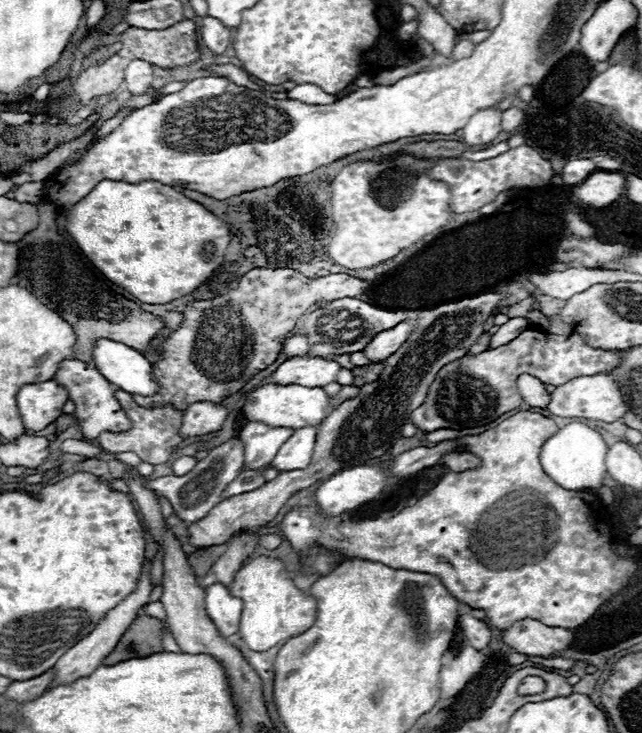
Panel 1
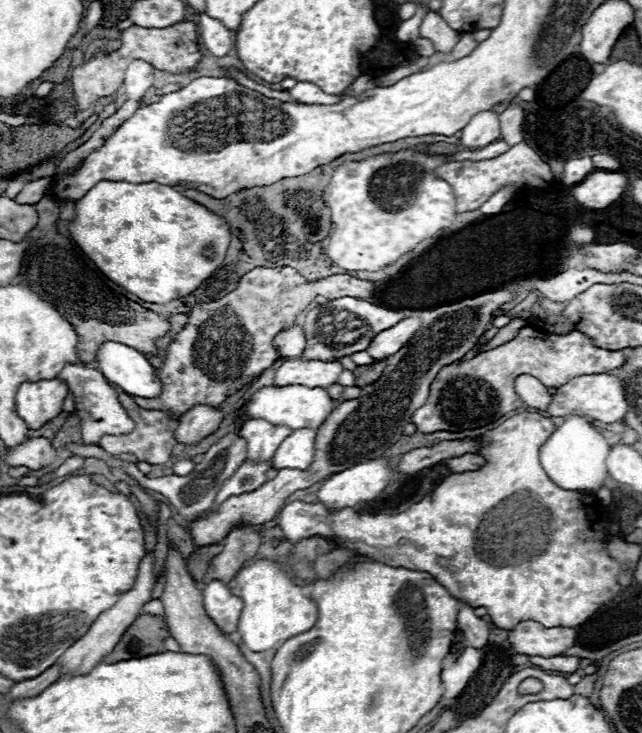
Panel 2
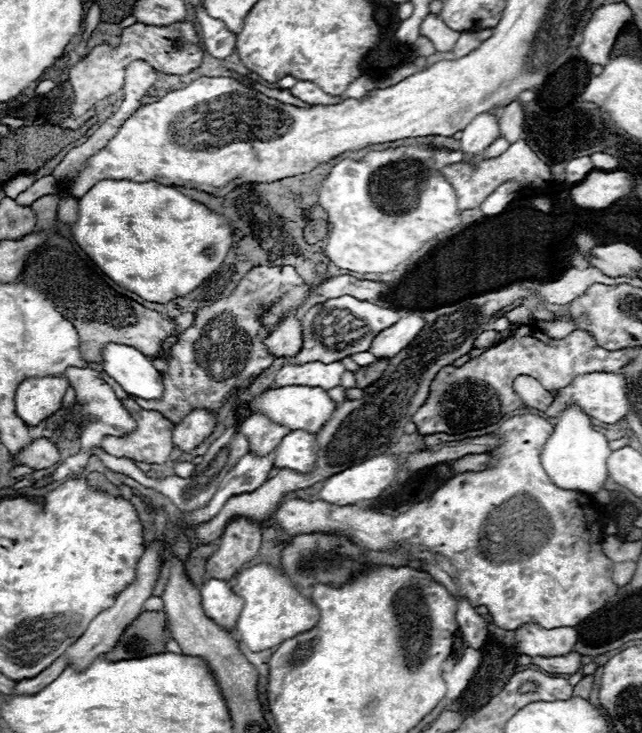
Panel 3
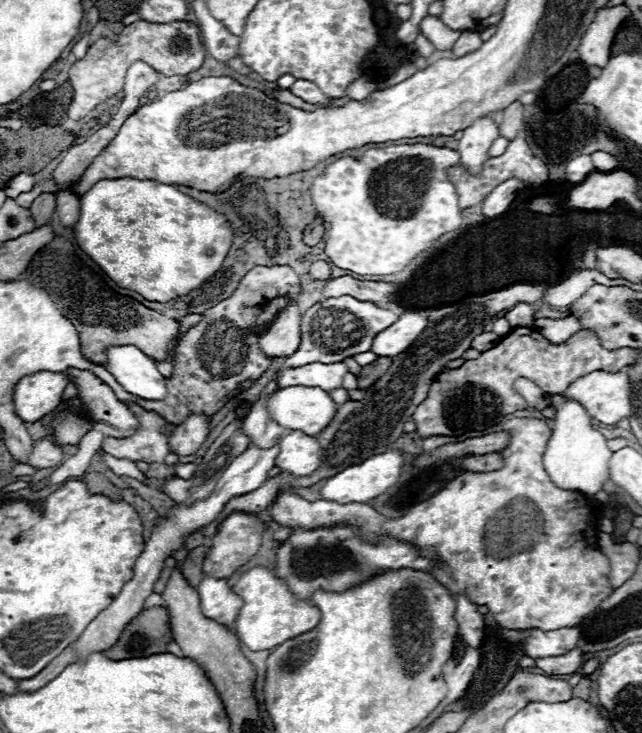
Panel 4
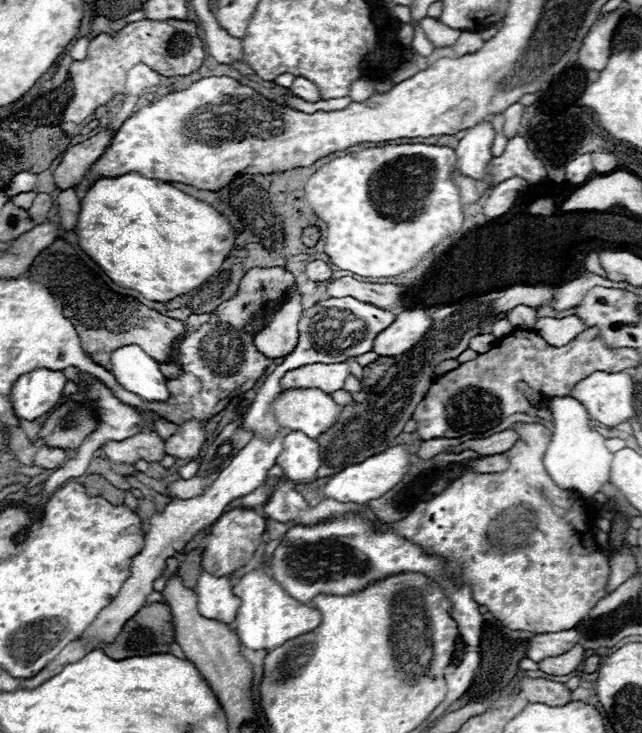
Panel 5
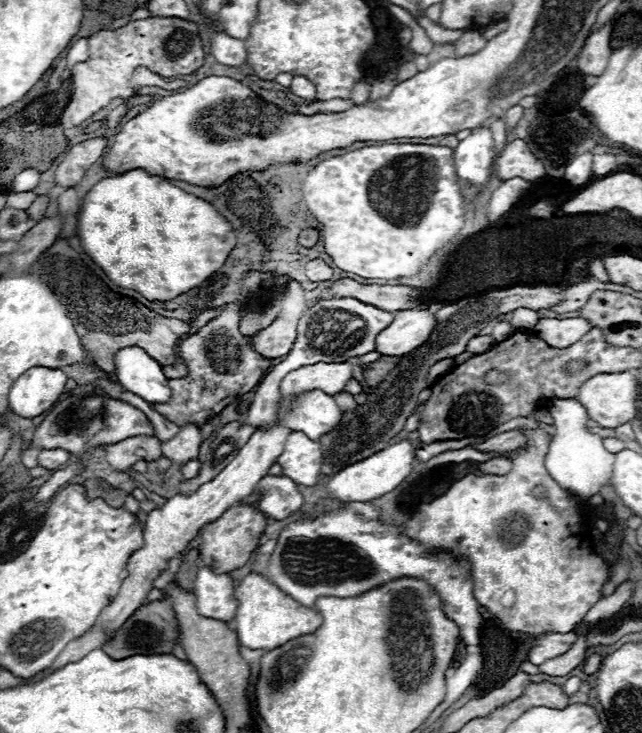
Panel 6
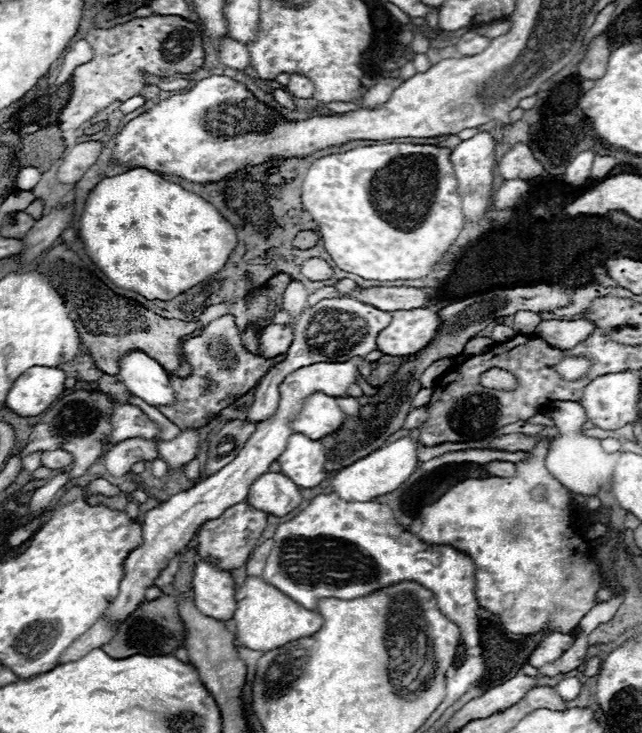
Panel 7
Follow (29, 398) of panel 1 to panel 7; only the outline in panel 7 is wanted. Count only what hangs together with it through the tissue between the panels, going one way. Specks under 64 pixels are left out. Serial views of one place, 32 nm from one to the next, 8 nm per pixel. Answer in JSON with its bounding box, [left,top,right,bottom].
[6,368,66,416]

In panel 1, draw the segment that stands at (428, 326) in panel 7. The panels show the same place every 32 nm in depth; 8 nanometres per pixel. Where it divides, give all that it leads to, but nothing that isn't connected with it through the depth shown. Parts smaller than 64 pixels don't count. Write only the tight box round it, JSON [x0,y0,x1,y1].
[362,320,416,364]

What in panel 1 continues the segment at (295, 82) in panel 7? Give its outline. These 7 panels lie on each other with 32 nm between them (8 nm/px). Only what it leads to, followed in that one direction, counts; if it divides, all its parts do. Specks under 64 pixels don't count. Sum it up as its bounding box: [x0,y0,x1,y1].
[288,84,338,106]

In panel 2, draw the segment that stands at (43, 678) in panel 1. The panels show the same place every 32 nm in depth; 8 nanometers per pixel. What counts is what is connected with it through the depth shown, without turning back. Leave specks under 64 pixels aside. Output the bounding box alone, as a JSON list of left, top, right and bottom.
[8,662,60,698]

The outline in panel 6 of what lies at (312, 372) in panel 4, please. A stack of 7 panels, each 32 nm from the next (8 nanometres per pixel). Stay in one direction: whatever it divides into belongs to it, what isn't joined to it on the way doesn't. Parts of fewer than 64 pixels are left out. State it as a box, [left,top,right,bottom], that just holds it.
[280,362,352,396]

